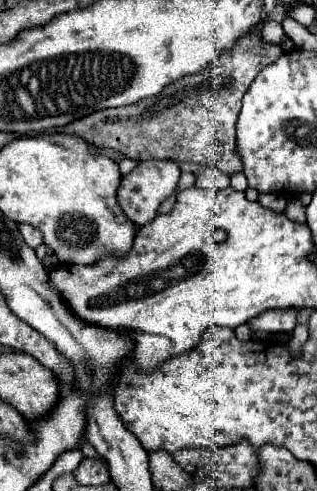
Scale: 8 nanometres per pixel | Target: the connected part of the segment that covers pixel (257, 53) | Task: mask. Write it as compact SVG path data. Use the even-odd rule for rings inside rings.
M253 31L251 35L241 37L233 51L219 55L205 71L169 83L161 93L153 95L153 99L143 99L133 107L95 111L93 115L69 123L69 127L55 129L55 133L81 137L99 149L111 149L129 159L189 161L217 167L231 175L241 171L241 163L237 163L237 157L233 155L235 121L241 109L241 99L255 75L271 61L277 61L281 53L279 45L263 41L261 35Z

